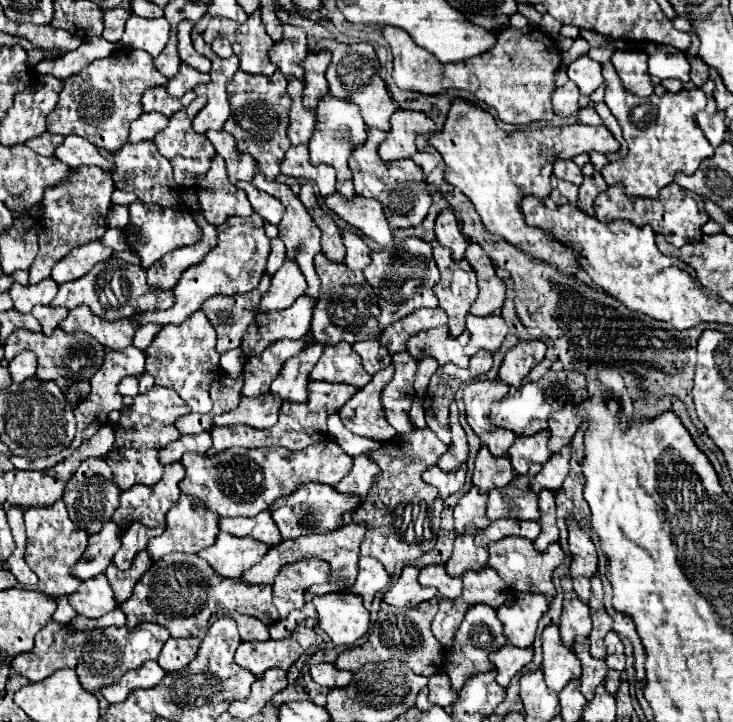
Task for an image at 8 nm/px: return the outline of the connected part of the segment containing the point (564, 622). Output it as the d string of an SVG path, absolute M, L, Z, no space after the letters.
M570 574L562 576L562 590L564 590L564 606L562 606L562 616L560 616L560 636L562 642L572 648L572 642L576 636L588 636L592 630L590 622L590 608L588 604L582 604L578 600L576 592L572 590L572 580Z

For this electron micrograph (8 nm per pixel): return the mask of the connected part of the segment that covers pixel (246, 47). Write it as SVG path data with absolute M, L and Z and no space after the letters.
M252 12L244 24L214 16L208 22L202 38L204 42L208 42L218 36L226 38L232 44L232 50L240 58L240 68L244 72L262 76L274 74L276 68L268 60L268 50L274 46L274 40L266 34L266 26L260 18L260 12Z

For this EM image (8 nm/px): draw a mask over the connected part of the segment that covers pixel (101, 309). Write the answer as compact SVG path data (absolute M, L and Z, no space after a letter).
M108 258L100 264L96 264L86 276L66 282L60 286L56 298L50 302L50 306L64 306L64 308L74 308L74 306L88 306L96 316L106 318L106 320L118 320L126 316L136 316L146 310L166 310L174 306L174 296L172 290L162 290L162 288L144 288L148 286L146 282L146 270L142 266L132 266L120 258Z

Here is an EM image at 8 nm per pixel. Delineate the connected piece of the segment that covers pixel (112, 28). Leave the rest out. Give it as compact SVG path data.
M106 8L102 38L110 40L110 42L120 42L128 16L130 16L130 10L126 10L126 8Z

